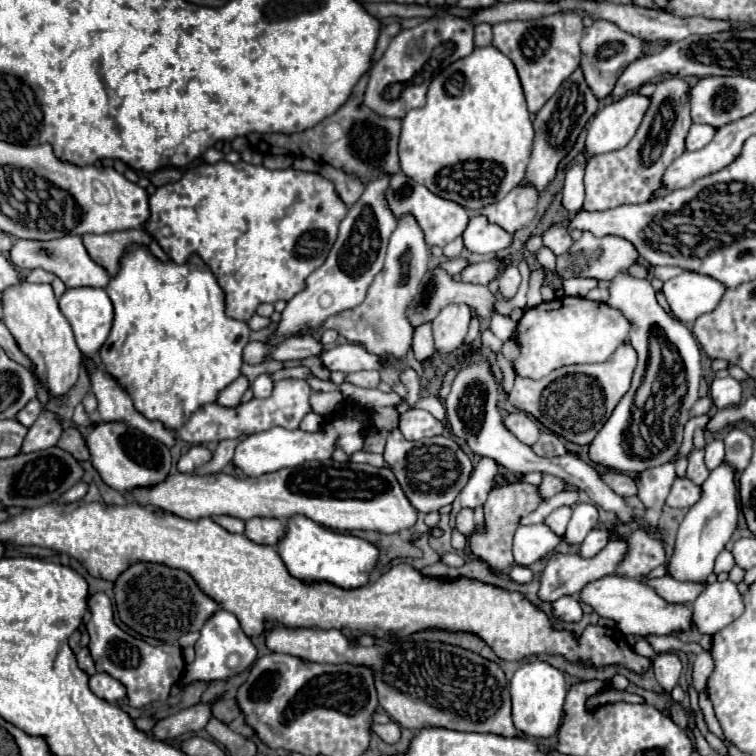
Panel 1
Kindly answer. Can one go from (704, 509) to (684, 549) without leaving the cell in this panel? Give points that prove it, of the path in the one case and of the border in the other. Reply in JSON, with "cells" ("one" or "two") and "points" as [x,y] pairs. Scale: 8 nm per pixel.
{"cells":"one","points":[[697,529]]}

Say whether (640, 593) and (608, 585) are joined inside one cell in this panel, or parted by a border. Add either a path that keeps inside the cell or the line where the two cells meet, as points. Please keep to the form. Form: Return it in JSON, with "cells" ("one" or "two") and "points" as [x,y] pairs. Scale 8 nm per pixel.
{"cells":"one","points":[[625,589]]}

